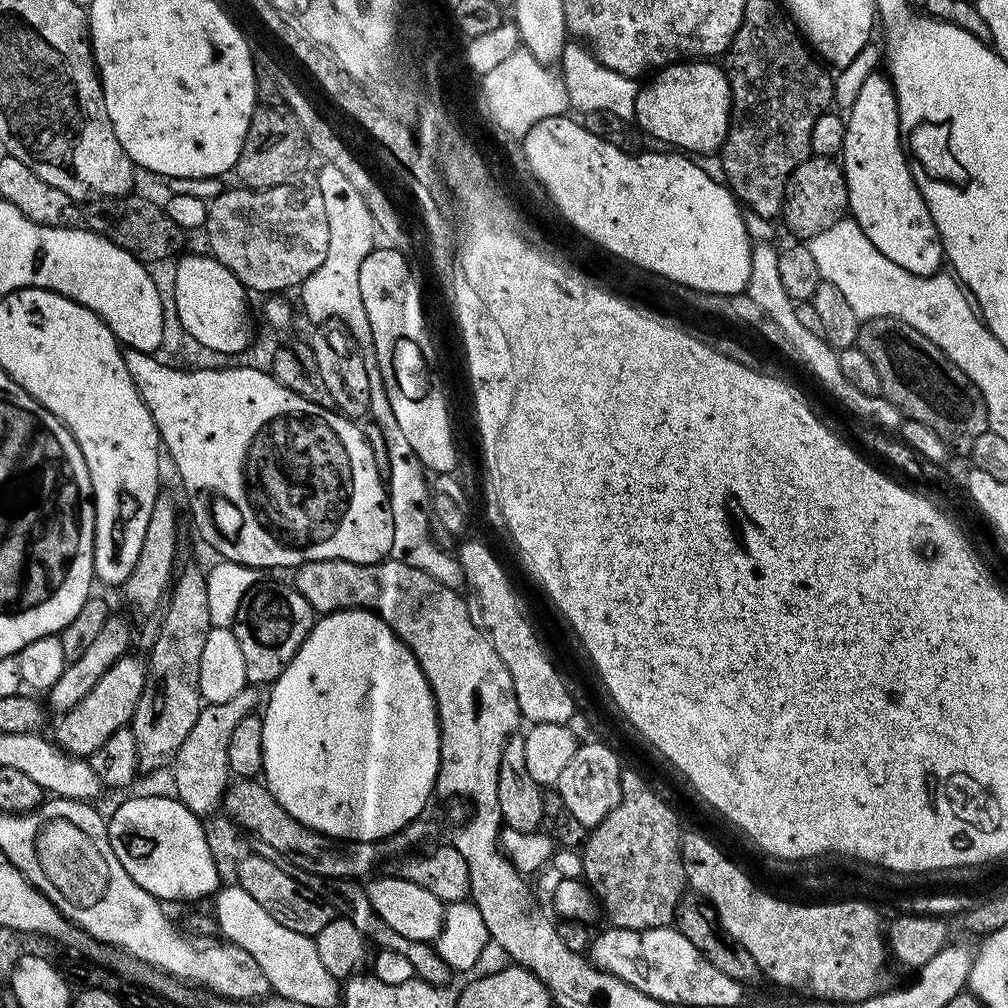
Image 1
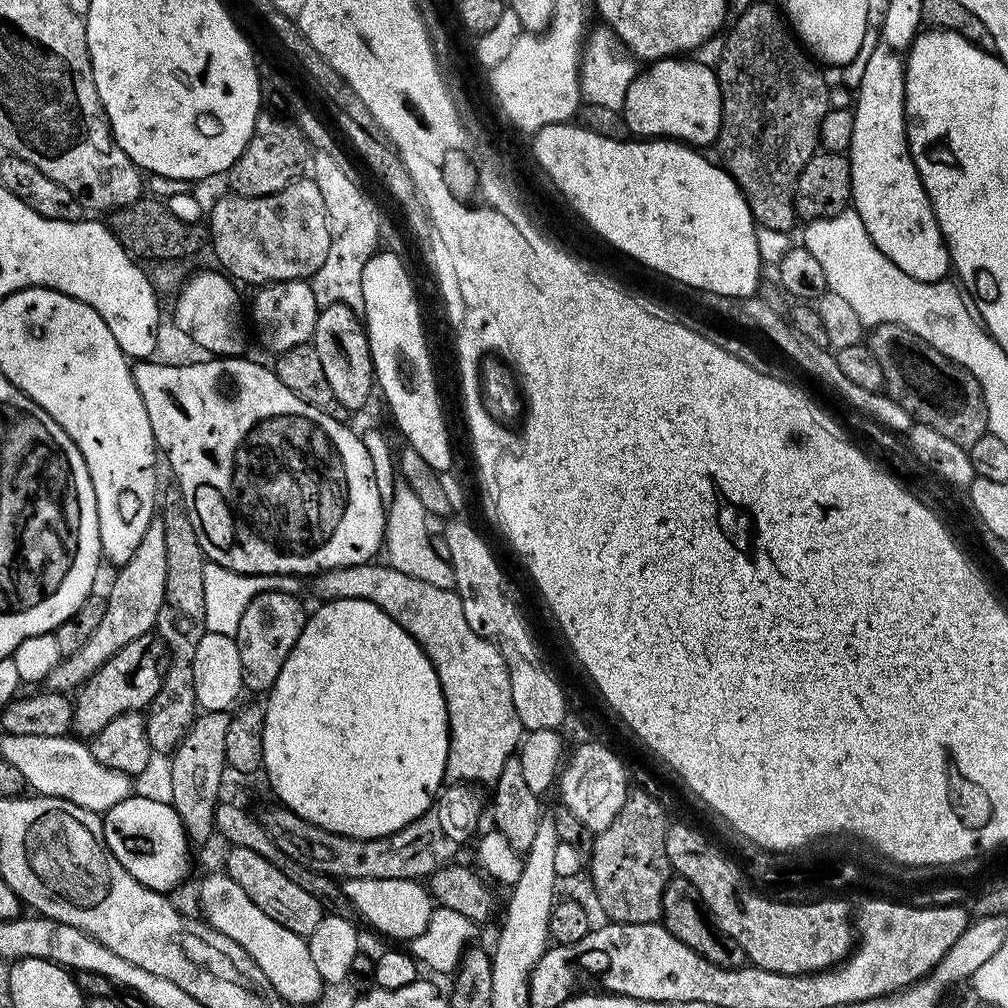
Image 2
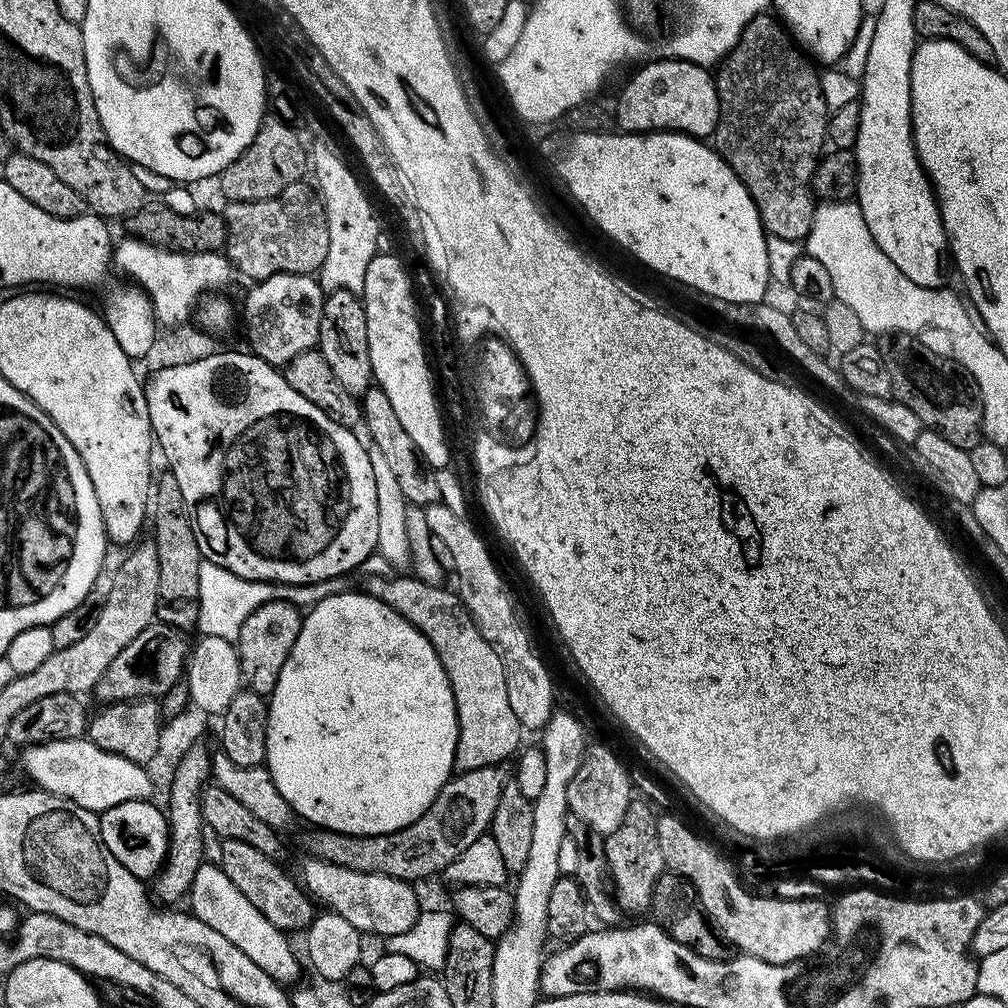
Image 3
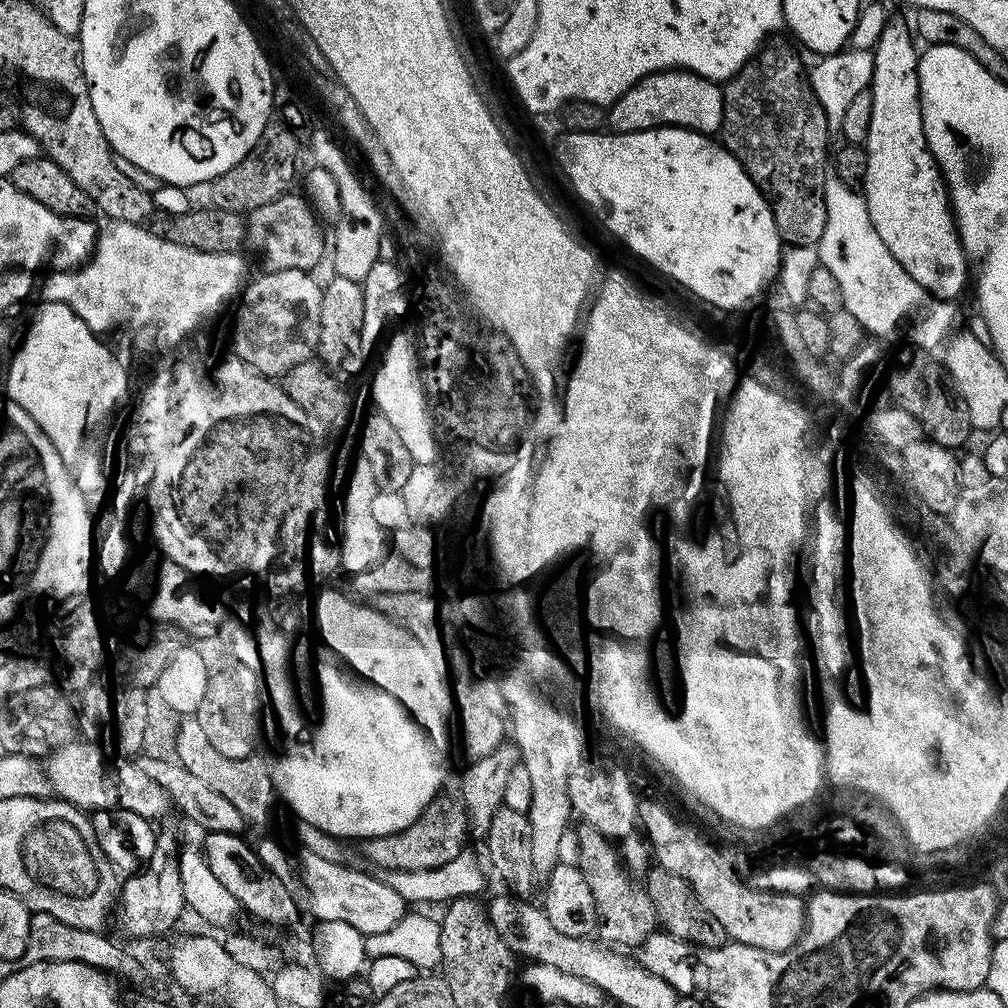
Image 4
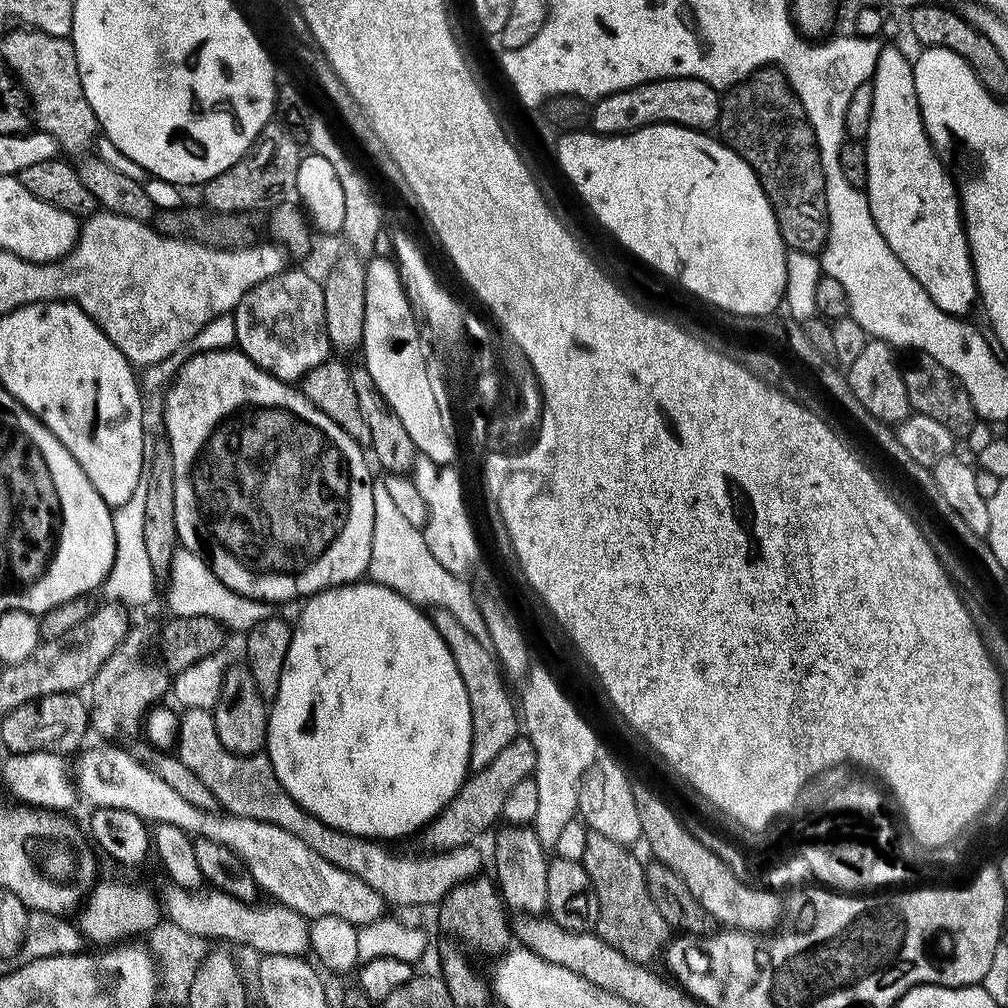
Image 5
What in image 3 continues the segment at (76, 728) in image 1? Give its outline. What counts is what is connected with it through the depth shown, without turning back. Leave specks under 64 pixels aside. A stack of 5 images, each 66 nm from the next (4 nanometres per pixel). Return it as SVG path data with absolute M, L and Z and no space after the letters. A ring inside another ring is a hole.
M153 622L106 666L106 674L98 678L94 696L100 699L101 705L122 704L130 700L145 698L163 698L181 683L186 672L186 657L190 644L183 640L181 633L168 624Z

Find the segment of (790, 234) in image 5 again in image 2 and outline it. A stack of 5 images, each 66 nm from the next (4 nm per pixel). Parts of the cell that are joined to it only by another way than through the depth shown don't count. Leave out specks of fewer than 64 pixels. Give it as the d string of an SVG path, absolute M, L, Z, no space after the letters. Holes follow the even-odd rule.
M752 4L736 20L732 29L727 29L728 37L720 48L720 57L714 60L716 77L720 83L722 94L722 122L720 132L716 136L714 145L715 155L719 163L734 178L739 185L746 202L750 206L750 214L759 227L766 230L778 230L779 232L791 233L792 227L798 224L796 210L796 183L800 180L802 170L796 172L792 168L792 152L780 152L792 148L788 132L792 130L792 112L784 114L784 104L776 102L774 90L782 90L782 86L788 86L786 82L796 76L796 70L800 66L800 60L806 59L809 53L802 47L799 39L790 31L785 17L779 7L772 4Z

